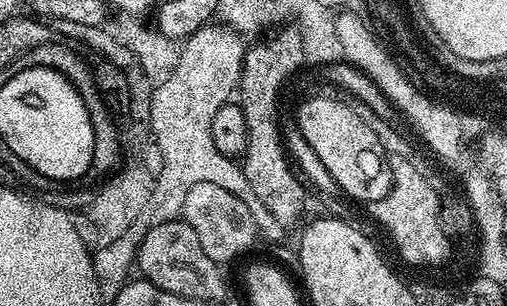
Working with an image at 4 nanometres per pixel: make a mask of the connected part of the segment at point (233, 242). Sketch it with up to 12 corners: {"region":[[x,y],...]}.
{"region":[[195,183],[183,215],[218,263],[259,237],[247,203]]}

